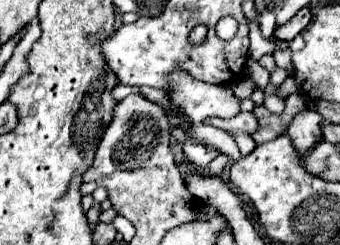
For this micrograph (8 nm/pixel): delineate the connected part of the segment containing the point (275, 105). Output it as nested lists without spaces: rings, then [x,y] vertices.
[[[266,95],[264,106],[272,113],[281,115],[285,108],[285,101],[276,95]]]

